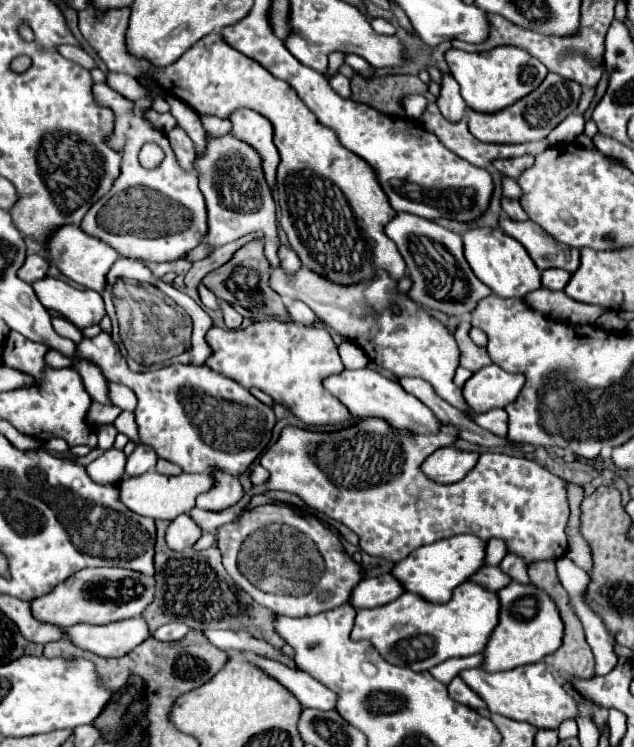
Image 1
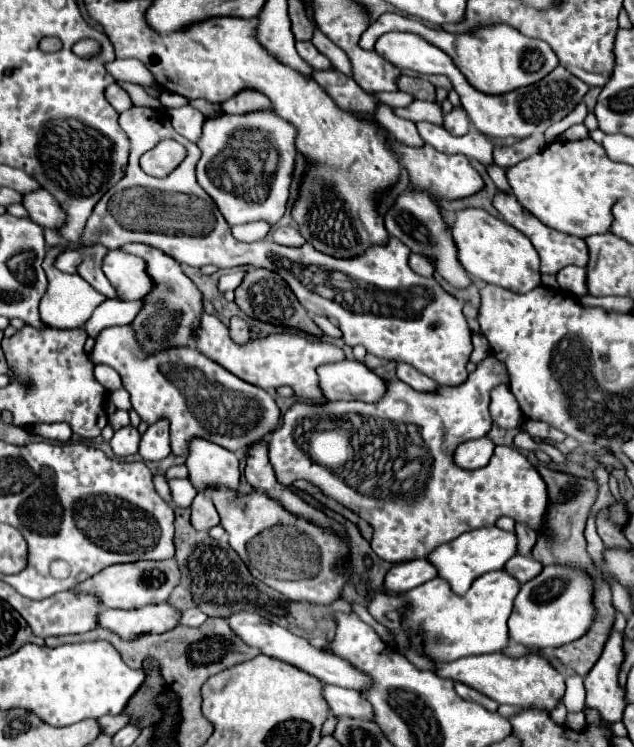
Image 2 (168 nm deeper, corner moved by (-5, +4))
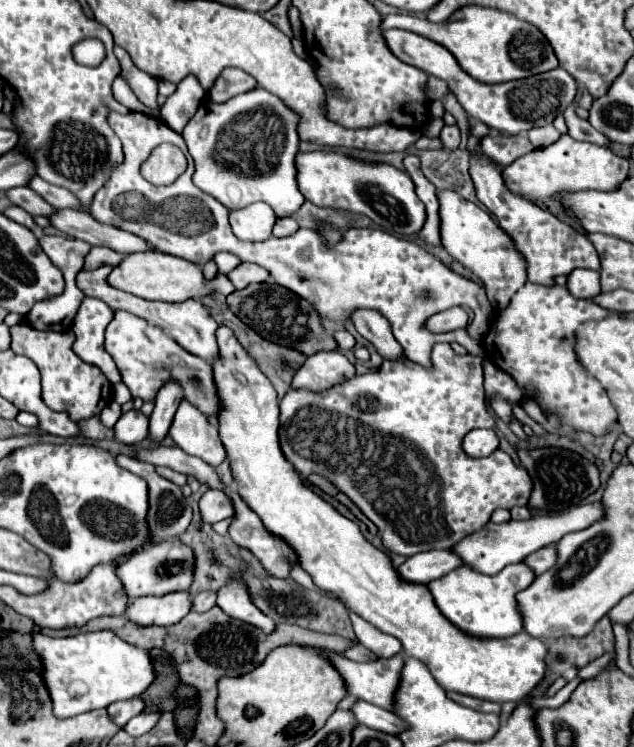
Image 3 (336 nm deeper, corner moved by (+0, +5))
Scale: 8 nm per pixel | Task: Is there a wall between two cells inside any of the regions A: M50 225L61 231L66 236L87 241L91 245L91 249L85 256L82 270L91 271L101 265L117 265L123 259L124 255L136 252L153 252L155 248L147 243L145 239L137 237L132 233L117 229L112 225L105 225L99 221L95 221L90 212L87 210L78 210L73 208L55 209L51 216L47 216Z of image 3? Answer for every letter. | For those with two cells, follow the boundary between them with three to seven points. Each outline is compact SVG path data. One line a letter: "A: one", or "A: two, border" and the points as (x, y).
A: two, border (91, 246), (107, 246), (123, 255)

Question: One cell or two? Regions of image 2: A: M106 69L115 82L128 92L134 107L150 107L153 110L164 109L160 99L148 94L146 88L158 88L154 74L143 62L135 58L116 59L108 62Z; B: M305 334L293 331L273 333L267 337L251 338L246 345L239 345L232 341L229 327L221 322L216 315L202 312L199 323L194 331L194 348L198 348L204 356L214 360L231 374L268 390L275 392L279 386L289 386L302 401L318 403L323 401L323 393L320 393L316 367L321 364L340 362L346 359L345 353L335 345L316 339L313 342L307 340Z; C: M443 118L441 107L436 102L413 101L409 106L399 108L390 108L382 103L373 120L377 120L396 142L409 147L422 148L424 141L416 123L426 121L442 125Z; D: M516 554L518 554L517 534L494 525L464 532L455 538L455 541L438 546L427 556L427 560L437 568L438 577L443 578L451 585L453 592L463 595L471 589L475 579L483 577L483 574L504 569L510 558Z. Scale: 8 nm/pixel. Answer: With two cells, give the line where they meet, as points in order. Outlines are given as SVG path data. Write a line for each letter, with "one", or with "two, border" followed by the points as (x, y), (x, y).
A: two, border (115, 81), (117, 79), (119, 81), (127, 81), (145, 88)
B: one
C: two, border (391, 108), (399, 117), (412, 119), (416, 122)
D: one

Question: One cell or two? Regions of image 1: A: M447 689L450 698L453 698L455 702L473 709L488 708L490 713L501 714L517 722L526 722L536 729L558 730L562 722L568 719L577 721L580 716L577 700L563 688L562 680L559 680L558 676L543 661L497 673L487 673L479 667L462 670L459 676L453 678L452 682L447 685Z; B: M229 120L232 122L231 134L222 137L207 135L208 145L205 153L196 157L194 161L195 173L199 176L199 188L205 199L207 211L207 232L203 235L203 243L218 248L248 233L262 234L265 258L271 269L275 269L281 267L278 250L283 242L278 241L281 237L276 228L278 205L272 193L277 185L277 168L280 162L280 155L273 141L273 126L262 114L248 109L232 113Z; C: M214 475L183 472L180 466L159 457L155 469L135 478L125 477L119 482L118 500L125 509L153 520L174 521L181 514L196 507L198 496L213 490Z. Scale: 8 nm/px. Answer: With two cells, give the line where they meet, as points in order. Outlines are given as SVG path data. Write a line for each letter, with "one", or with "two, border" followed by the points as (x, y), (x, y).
A: two, border (459, 675), (485, 701), (487, 707)
B: two, border (231, 132), (257, 154), (267, 186), (272, 191)
C: two, border (154, 470), (166, 474), (182, 472)

